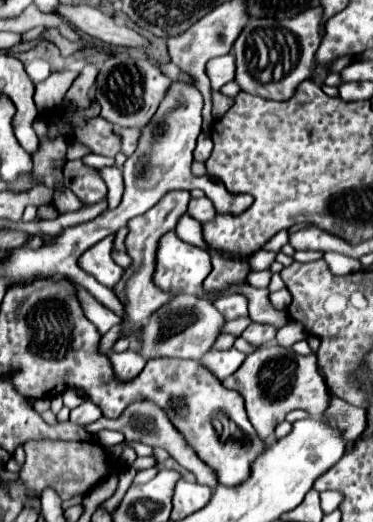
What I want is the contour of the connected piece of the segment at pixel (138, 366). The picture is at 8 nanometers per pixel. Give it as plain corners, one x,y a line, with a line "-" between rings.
129,348
125,352
111,352
109,356
111,356
115,374
119,374
119,378
123,378
123,380
135,378
145,366
145,358
135,348

